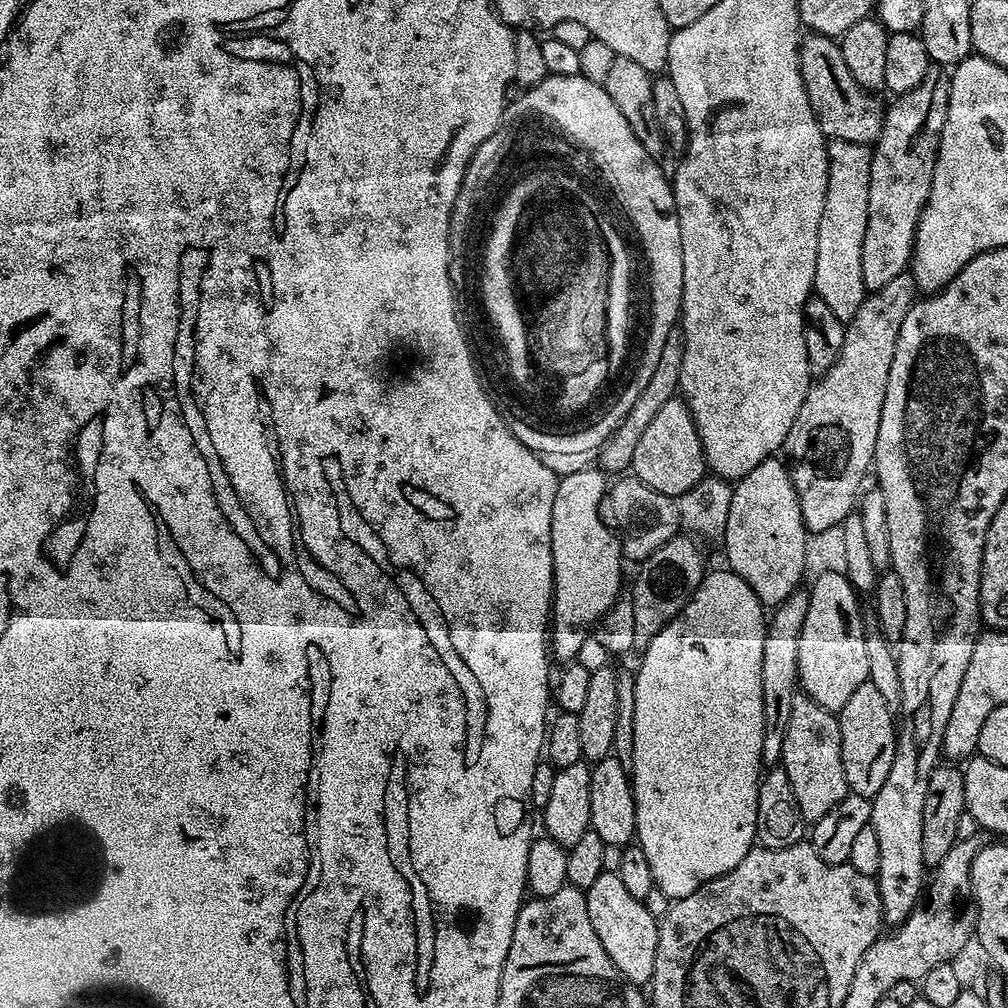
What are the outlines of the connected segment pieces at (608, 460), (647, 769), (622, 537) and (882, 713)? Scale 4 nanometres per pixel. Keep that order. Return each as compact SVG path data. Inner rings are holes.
M673 330L666 338L666 346L662 346L662 354L658 357L658 366L654 366L654 375L651 376L650 382L646 382L646 390L642 390L638 402L635 402L634 406L630 408L630 414L626 414L626 418L618 426L618 430L614 430L614 434L610 434L608 441L598 451L598 459L600 458L601 464L599 467L605 473L624 474L631 469L634 449L638 447L638 438L642 438L646 426L650 426L651 420L658 415L658 410L662 410L662 406L666 406L666 402L670 402L677 395L682 378L683 353L684 333L680 330Z
M731 570L709 571L698 586L696 593L686 602L686 606L672 621L642 650L640 669L635 669L634 686L634 750L630 771L634 806L636 807L635 843L640 846L650 864L655 888L662 890L669 900L681 900L706 882L734 870L742 858L757 843L756 823L758 822L758 790L762 779L762 738L764 719L762 718L762 646L766 627L766 608L761 604L758 594L746 586L741 576Z
M621 475L613 479L605 491L600 503L600 517L608 528L616 533L620 541L620 550L625 557L633 562L645 560L658 546L662 546L669 538L681 531L679 506L677 501L666 494L658 494L658 490L650 490L637 476Z
M866 683L850 694L850 702L840 708L838 719L842 730L842 770L846 774L848 791L854 796L874 797L886 783L890 766L894 766L898 735L897 721L892 721L894 713L881 691L872 683Z

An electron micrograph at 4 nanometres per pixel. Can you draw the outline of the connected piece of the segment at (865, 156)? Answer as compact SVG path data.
M834 140L828 146L828 185L826 186L826 202L822 206L822 222L818 222L818 262L816 263L816 277L812 283L815 295L822 298L822 302L826 302L826 306L830 306L830 310L834 310L834 314L838 314L838 318L847 322L853 316L858 314L858 306L862 306L866 289L862 282L862 238L866 238L866 222L868 221L868 207L870 206L870 162L872 161L872 152L866 150L865 145L855 144L854 142L842 142Z

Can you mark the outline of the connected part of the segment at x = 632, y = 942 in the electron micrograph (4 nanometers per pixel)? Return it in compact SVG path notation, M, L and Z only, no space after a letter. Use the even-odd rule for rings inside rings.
M604 872L598 878L594 878L594 886L586 890L586 910L590 910L590 922L594 922L594 934L598 934L598 942L602 942L602 948L614 962L624 979L637 985L644 986L649 983L654 974L654 958L658 950L659 923L646 910L643 900L639 900L626 890L625 884L615 872Z

